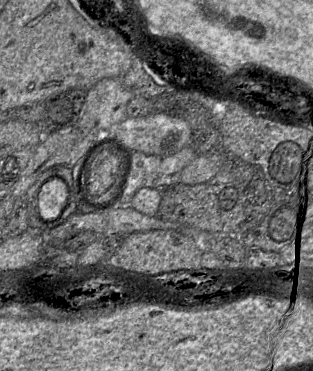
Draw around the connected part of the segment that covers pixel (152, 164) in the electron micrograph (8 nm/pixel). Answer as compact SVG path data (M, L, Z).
M192 146L172 155L152 155L133 151L131 170L121 205L129 205L141 188L164 189L180 182L181 172L195 157Z

